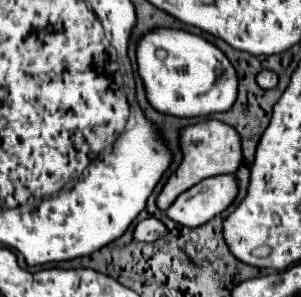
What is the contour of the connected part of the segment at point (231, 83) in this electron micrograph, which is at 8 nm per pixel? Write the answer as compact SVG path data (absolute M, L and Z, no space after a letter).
M155 28L139 38L135 56L147 100L161 114L177 118L209 116L229 110L237 98L237 74L231 62L201 36L185 30Z

